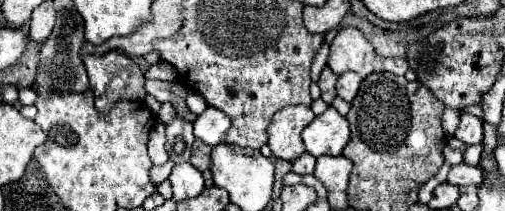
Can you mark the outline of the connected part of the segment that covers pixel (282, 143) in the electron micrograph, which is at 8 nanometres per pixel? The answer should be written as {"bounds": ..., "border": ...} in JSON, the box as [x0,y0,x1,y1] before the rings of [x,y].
{"bounds":[267,105,315,161],"border":[[[287,105],[277,111],[267,127],[269,149],[273,157],[295,161],[305,153],[305,145],[301,141],[301,131],[315,119],[311,107],[305,105]]]}

